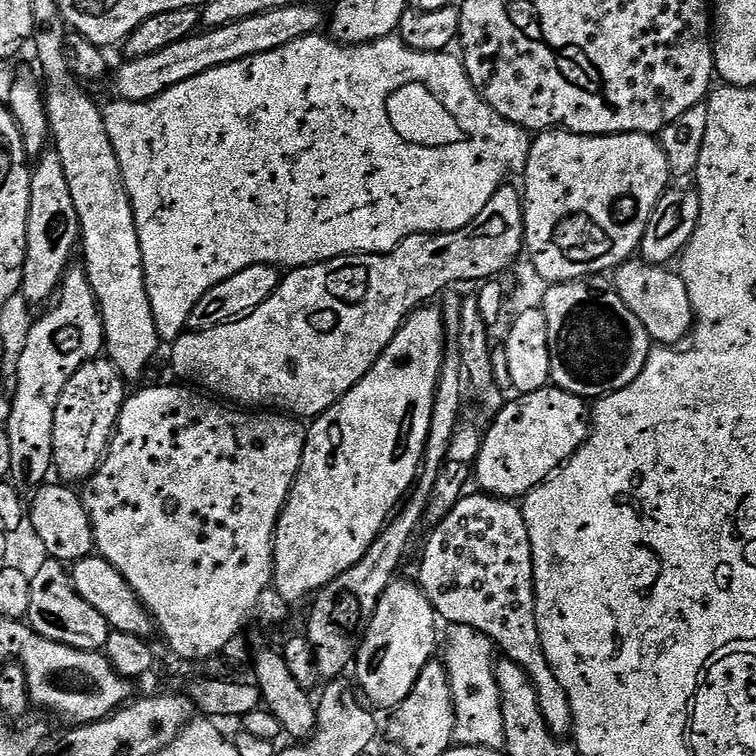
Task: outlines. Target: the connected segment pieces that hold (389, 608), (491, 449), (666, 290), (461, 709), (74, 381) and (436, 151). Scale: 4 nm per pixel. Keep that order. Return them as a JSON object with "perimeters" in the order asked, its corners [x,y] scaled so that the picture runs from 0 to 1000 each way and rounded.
{"perimeters":[[[[525,766],[503,787],[468,874],[470,903],[484,926],[487,919],[488,933],[517,939],[534,927],[542,913],[548,913],[548,902],[553,902],[558,881],[563,881],[578,866],[577,825],[579,827],[577,810],[554,771],[538,772],[537,769]]],[[[726,511],[681,526],[684,529],[673,528],[644,562],[627,615],[628,639],[635,639],[634,649],[647,656],[697,656],[726,630],[739,624],[778,582],[780,540],[772,536],[776,534],[774,525]]],[[[837,341],[813,356],[812,380],[815,388],[823,394],[823,399],[828,399],[828,405],[839,415],[839,421],[844,421],[844,426],[849,426],[849,431],[854,431],[860,447],[869,456],[899,458],[906,454],[903,450],[907,448],[909,444],[911,448],[913,440],[918,434],[915,401],[913,399],[913,389],[910,388],[907,373],[899,366],[898,358],[872,349],[856,349],[853,344]]],[[[601,825],[591,833],[593,864],[586,864],[585,872],[593,884],[603,940],[601,980],[611,989],[665,991],[667,956],[661,943],[661,914],[656,906],[651,847],[622,828]]],[[[142,474],[114,479],[87,505],[77,542],[71,542],[71,595],[69,612],[81,636],[110,638],[123,630],[143,601],[143,590],[153,571],[153,560],[167,528],[167,504]]],[[[414,45],[394,50],[378,61],[368,61],[368,66],[357,66],[352,71],[341,71],[340,74],[332,74],[332,77],[320,77],[315,82],[304,82],[299,87],[288,87],[283,93],[272,93],[272,98],[262,98],[257,103],[246,103],[246,108],[235,108],[235,114],[230,114],[225,119],[209,124],[201,132],[172,135],[171,132],[153,130],[149,131],[149,138],[142,139],[139,136],[135,147],[138,160],[140,161],[140,177],[146,177],[146,188],[151,193],[151,204],[156,204],[156,214],[159,216],[159,224],[164,231],[167,251],[172,257],[183,320],[188,325],[188,352],[190,353],[193,389],[198,394],[198,410],[204,415],[204,426],[206,427],[206,435],[209,437],[213,451],[226,452],[234,450],[237,444],[242,444],[249,434],[251,410],[257,410],[257,403],[261,402],[262,394],[267,394],[267,389],[272,389],[272,384],[288,378],[288,373],[294,373],[299,368],[310,368],[310,362],[315,362],[331,352],[364,349],[365,353],[372,357],[403,354],[411,349],[425,349],[429,344],[440,344],[448,339],[475,339],[484,333],[515,333],[516,331],[521,331],[521,325],[530,323],[536,315],[546,312],[548,310],[558,310],[560,307],[581,310],[583,307],[611,304],[611,299],[622,299],[622,294],[627,294],[627,288],[632,288],[632,283],[638,283],[643,267],[648,267],[648,262],[661,250],[663,243],[673,237],[672,228],[683,228],[683,230],[692,229],[694,220],[698,218],[698,205],[704,197],[705,181],[694,175],[693,171],[680,167],[675,161],[669,161],[669,156],[664,156],[659,152],[659,149],[630,123],[614,91],[612,78],[610,78],[607,73],[598,73],[599,70],[597,67],[553,69],[550,66],[542,66],[529,54],[528,46],[524,45],[505,50],[504,53],[496,53],[488,58],[446,58],[443,53],[435,50],[433,46]]]]}

